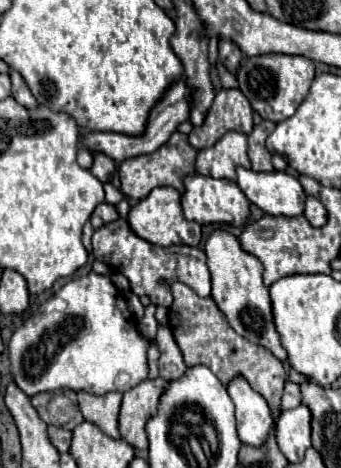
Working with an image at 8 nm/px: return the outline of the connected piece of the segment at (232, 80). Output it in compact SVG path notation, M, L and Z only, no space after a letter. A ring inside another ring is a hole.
M219 61L216 62L216 68L218 70L218 74L223 88L230 89L238 87L238 81L235 75L228 72L228 70L226 70L226 68L222 64L220 64Z

